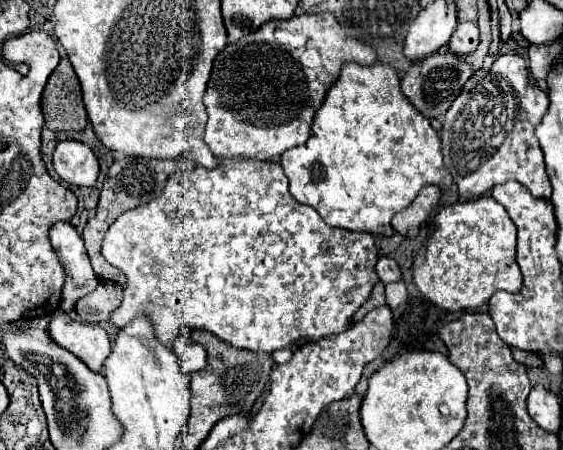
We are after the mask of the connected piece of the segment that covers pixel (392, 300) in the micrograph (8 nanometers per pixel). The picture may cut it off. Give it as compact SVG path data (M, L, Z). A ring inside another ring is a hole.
M399 281L399 283L385 285L385 295L387 295L387 307L391 307L391 309L399 307L399 305L407 299L405 283L403 283L403 281Z

